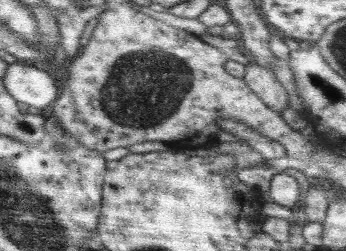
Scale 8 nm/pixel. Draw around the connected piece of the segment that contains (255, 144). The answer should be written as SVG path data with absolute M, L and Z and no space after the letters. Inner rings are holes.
M218 119L216 125L220 126L222 131L232 133L233 135L245 139L246 143L248 143L254 151L261 153L265 160L270 161L272 159L280 159L280 157L287 155L284 145L280 142L274 141L274 139L268 139L268 137L264 137L264 135L260 135L260 133L254 131L252 127L240 123L240 121Z

